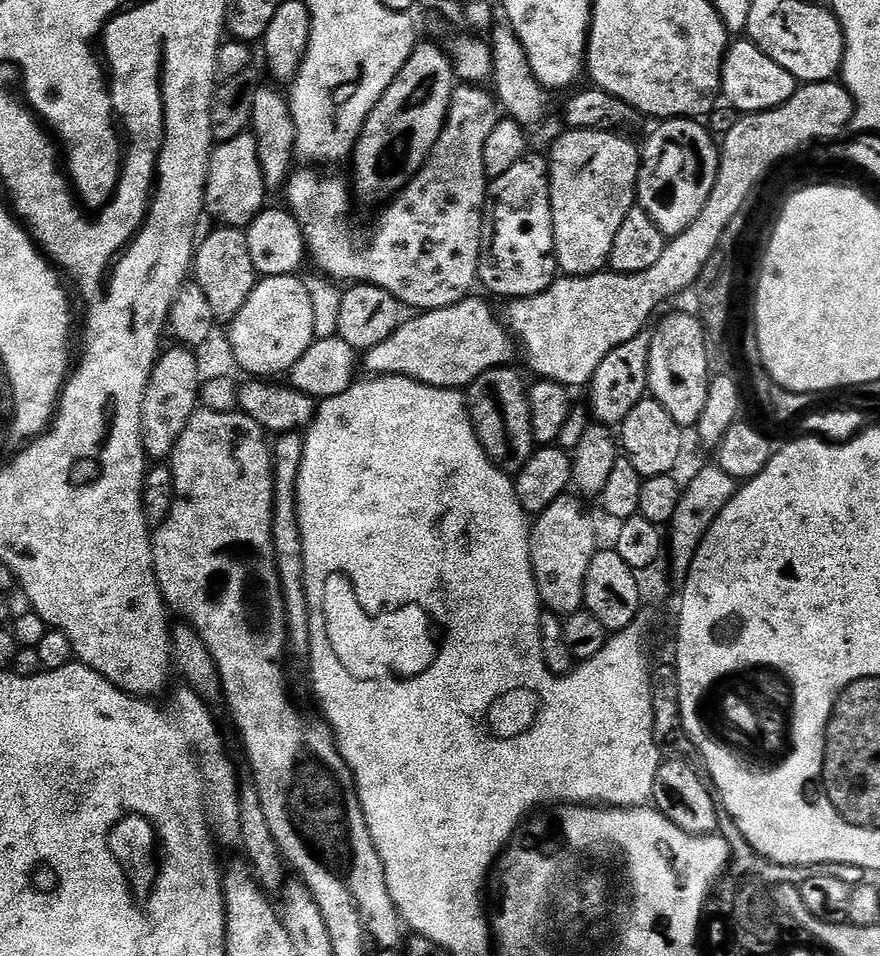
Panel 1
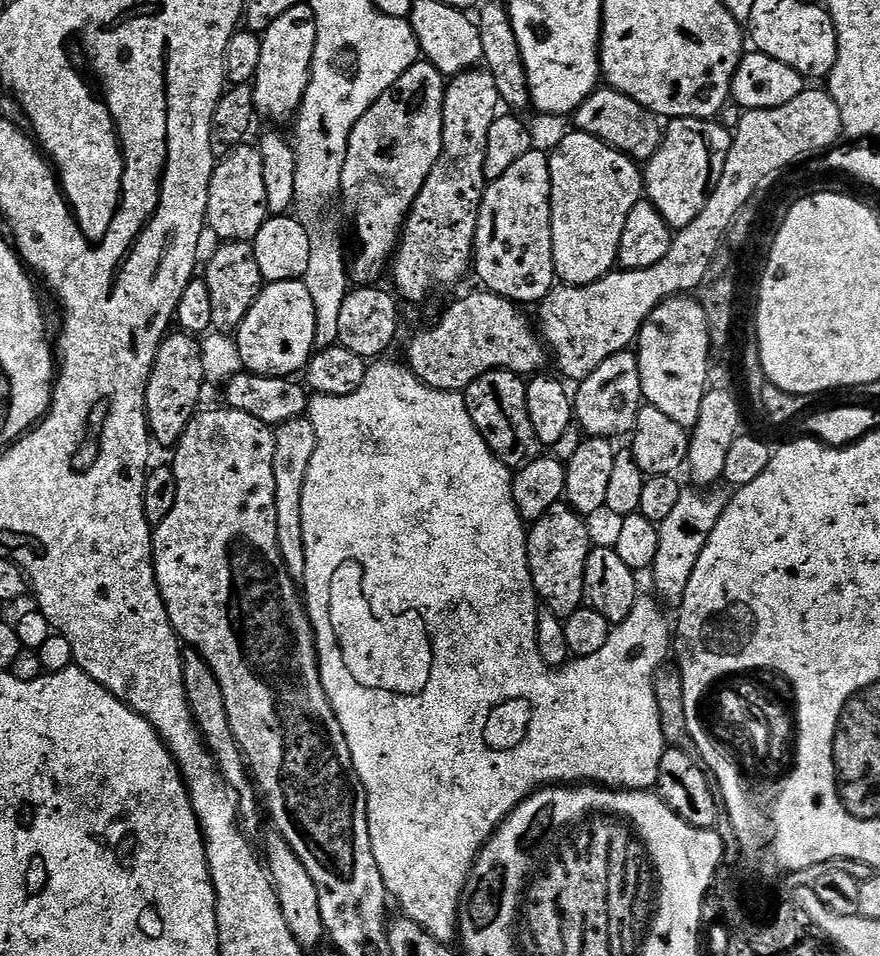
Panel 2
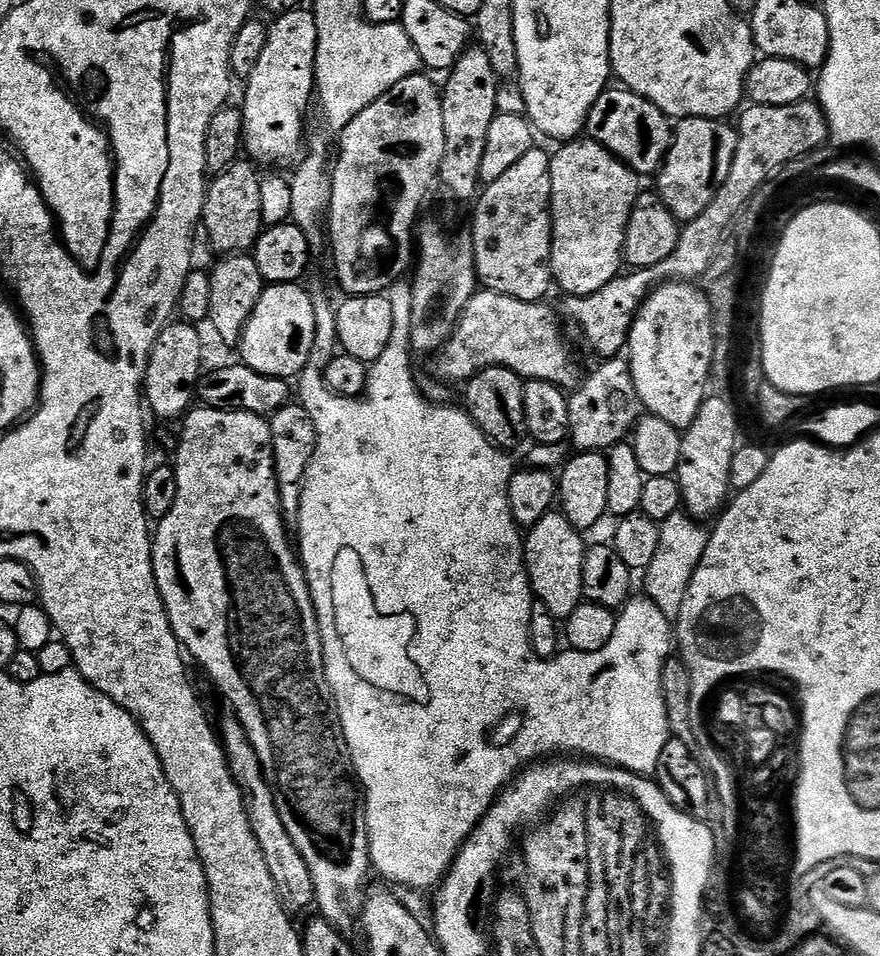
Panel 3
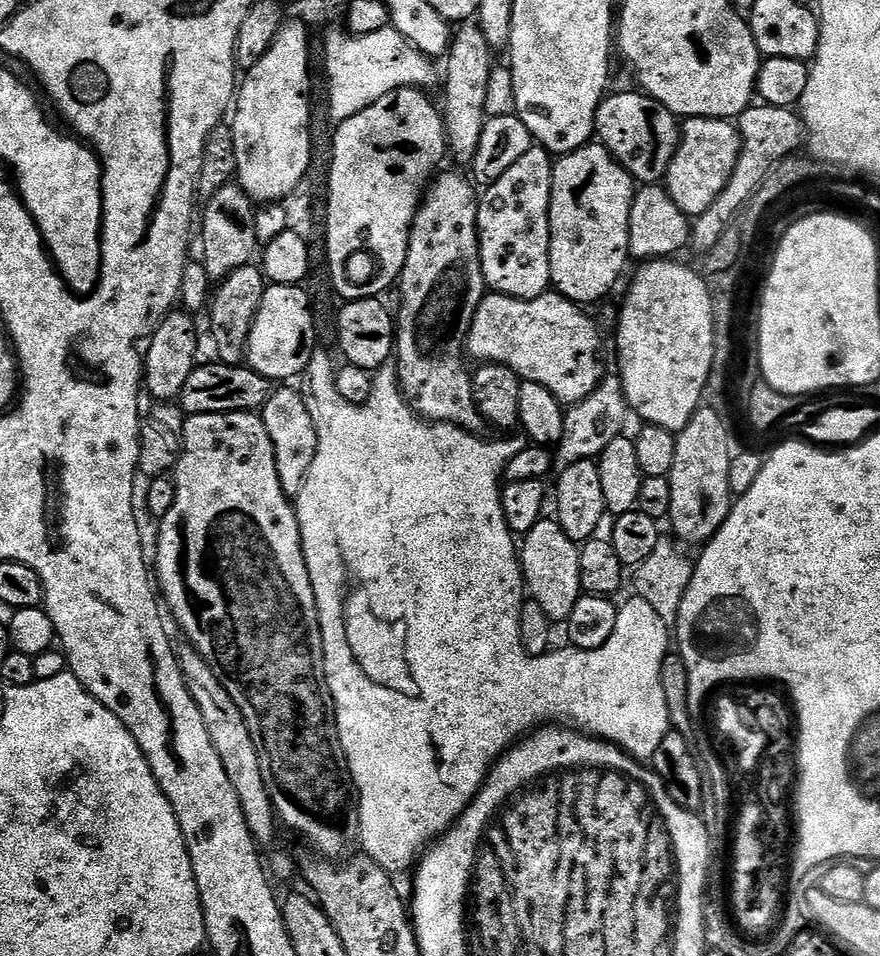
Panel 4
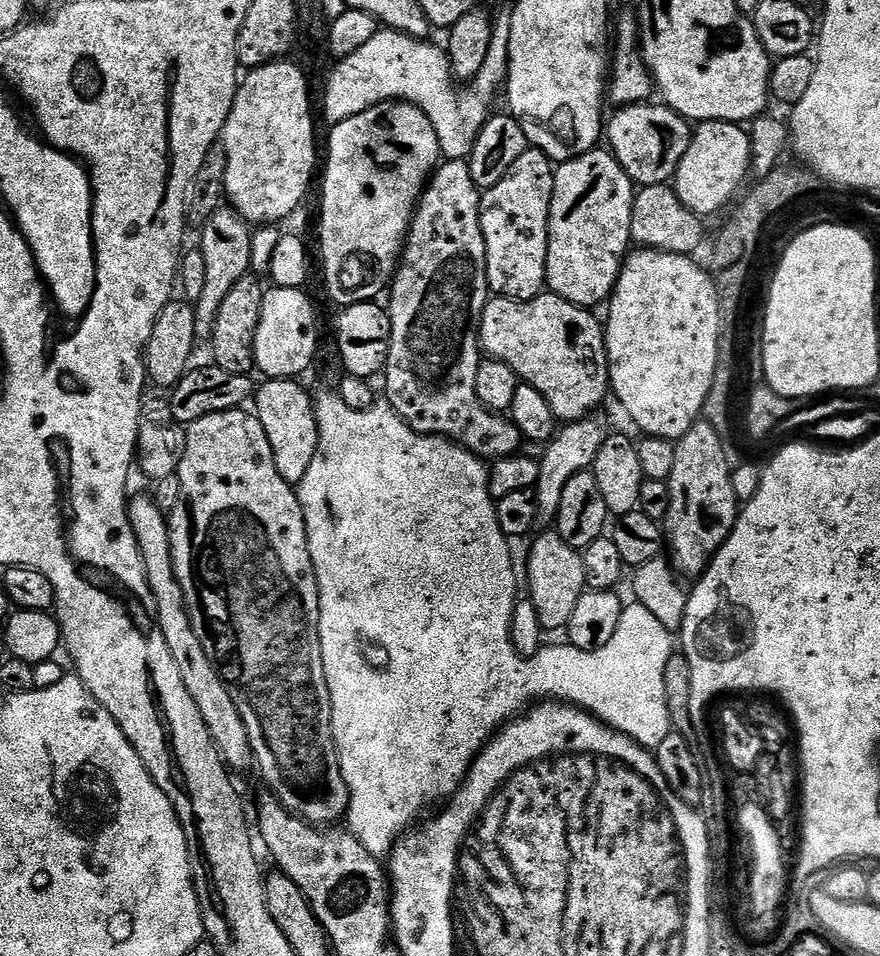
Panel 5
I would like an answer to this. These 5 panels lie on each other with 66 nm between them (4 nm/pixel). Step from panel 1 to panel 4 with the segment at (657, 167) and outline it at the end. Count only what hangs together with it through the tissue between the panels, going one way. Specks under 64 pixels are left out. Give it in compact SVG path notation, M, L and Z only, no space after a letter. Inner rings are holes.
M694 116L683 121L680 145L668 167L666 187L670 198L689 218L702 215L722 194L740 157L740 129L730 120Z

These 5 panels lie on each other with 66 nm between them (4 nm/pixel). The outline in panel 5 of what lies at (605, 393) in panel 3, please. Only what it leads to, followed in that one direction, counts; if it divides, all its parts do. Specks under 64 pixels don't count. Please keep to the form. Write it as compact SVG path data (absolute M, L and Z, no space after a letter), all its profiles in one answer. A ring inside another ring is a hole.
M591 416L586 419L565 423L543 449L540 456L539 476L533 492L536 496L536 523L546 528L555 523L562 493L566 490L566 483L570 482L574 474L591 469L595 462L602 442L607 440L608 430L603 424Z

